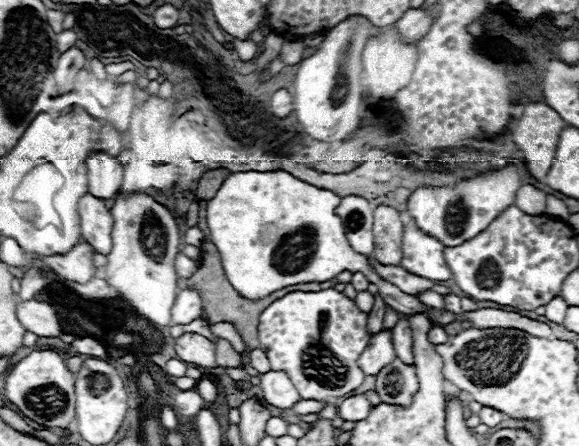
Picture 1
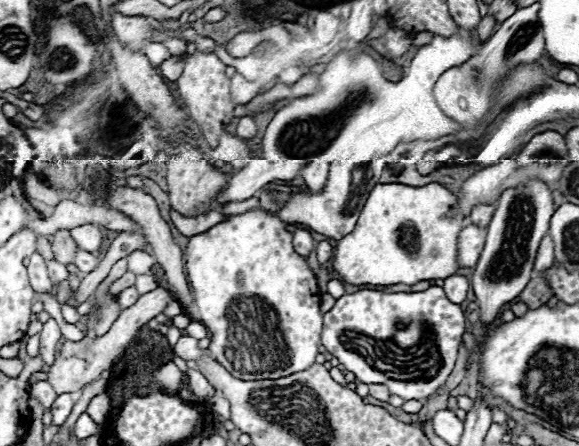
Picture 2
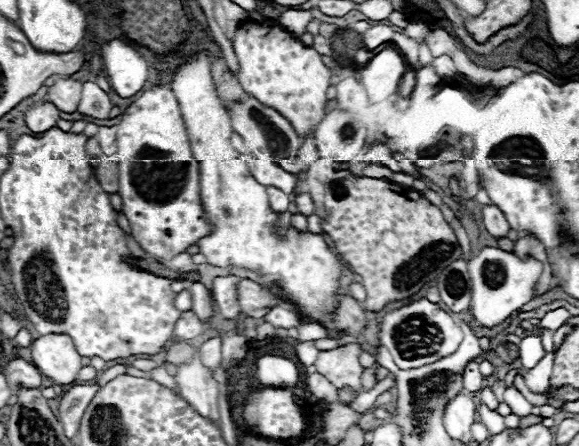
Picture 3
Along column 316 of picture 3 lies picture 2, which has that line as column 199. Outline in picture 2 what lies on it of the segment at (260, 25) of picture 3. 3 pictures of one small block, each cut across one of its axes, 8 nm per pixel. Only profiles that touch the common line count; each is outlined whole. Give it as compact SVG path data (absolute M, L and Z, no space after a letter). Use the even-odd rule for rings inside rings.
M196 52L194 56L188 56L184 72L176 82L186 112L196 124L202 124L202 128L206 128L206 140L210 140L210 144L218 142L218 132L222 132L230 124L234 112L234 104L230 100L230 80L226 78L224 70L226 64L222 64L214 52L212 54Z

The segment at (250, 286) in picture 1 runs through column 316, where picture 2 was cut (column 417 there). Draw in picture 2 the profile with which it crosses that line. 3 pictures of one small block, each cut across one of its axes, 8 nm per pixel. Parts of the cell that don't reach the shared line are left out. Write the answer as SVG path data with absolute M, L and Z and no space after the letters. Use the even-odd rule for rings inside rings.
M432 182L420 188L404 184L376 184L360 212L356 228L338 240L334 248L332 268L348 284L374 284L374 286L392 286L392 284L416 284L420 280L444 280L458 272L456 264L456 242L458 232L462 230L464 218L454 218L456 200L454 194Z

